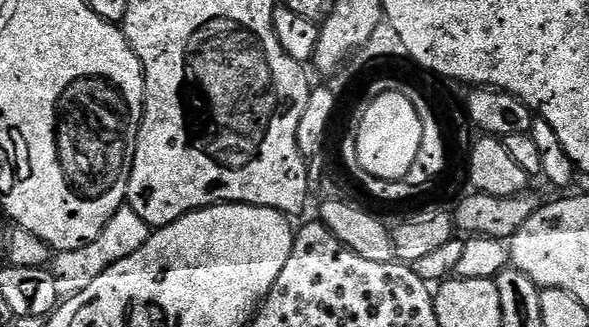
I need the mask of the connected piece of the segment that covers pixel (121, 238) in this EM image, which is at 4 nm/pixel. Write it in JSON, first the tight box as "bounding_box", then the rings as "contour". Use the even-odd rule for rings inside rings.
{"bounding_box":[48,205,152,297],"contour":[[[123,205],[108,221],[108,225],[104,225],[104,229],[100,233],[100,237],[96,237],[96,241],[92,241],[80,249],[57,252],[53,256],[48,269],[56,281],[56,293],[60,297],[69,297],[88,289],[88,285],[92,285],[92,281],[96,281],[96,277],[100,277],[100,273],[104,273],[109,267],[116,265],[116,261],[124,261],[124,257],[132,257],[132,253],[136,253],[136,249],[140,249],[150,240],[151,234],[152,229],[146,224],[144,217],[140,217],[140,213],[136,213],[136,209]]]}

